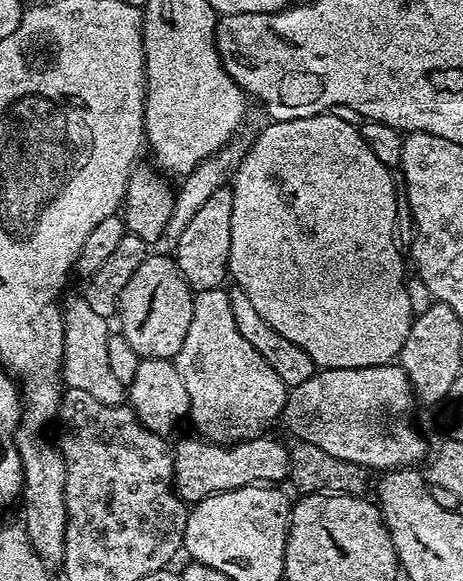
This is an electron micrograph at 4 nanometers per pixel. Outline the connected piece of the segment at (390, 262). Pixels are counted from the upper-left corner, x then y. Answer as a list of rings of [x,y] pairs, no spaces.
[[[335,112],[319,113],[313,117],[306,119],[294,119],[293,121],[272,121],[261,131],[256,137],[256,142],[247,146],[247,153],[239,167],[237,167],[235,176],[232,177],[230,188],[234,195],[234,215],[230,218],[230,259],[228,260],[228,272],[231,280],[235,282],[239,289],[246,291],[246,296],[250,299],[250,303],[254,303],[254,311],[258,311],[258,315],[262,315],[262,319],[266,319],[266,323],[270,323],[270,327],[274,327],[274,331],[278,331],[278,335],[286,335],[286,339],[290,339],[290,343],[294,343],[298,347],[302,347],[302,351],[306,351],[306,355],[310,355],[310,359],[314,359],[314,363],[320,369],[334,368],[368,368],[375,365],[387,365],[395,362],[402,351],[402,343],[406,343],[406,335],[410,335],[410,327],[414,316],[414,308],[412,309],[412,301],[408,298],[408,289],[404,286],[404,261],[400,258],[400,253],[396,250],[396,189],[398,193],[398,185],[392,182],[392,173],[386,166],[380,162],[380,157],[364,142],[364,137],[360,134],[361,130],[357,126],[346,123]]]

